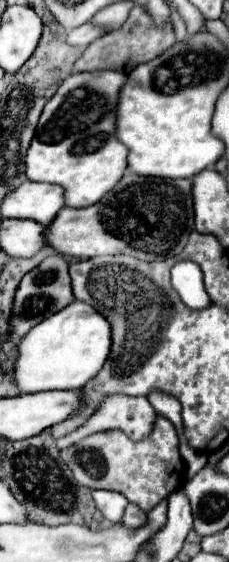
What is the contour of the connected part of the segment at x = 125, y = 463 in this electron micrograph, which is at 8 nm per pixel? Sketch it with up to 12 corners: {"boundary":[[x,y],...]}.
{"boundary":[[160,414],[136,442],[106,430],[60,450],[78,484],[144,512],[186,482]]}

